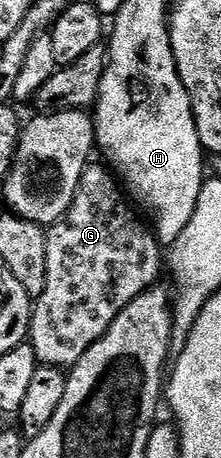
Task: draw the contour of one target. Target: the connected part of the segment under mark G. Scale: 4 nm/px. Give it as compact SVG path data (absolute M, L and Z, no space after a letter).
M96 162L86 167L67 214L45 233L47 286L32 305L27 340L32 344L38 361L50 368L72 369L79 358L83 358L83 354L87 354L87 350L107 334L122 310L160 281L157 279L161 276L161 268L163 272L162 245L147 224L145 229L144 222L133 213L134 205L119 187L114 173L108 167L102 167Z

